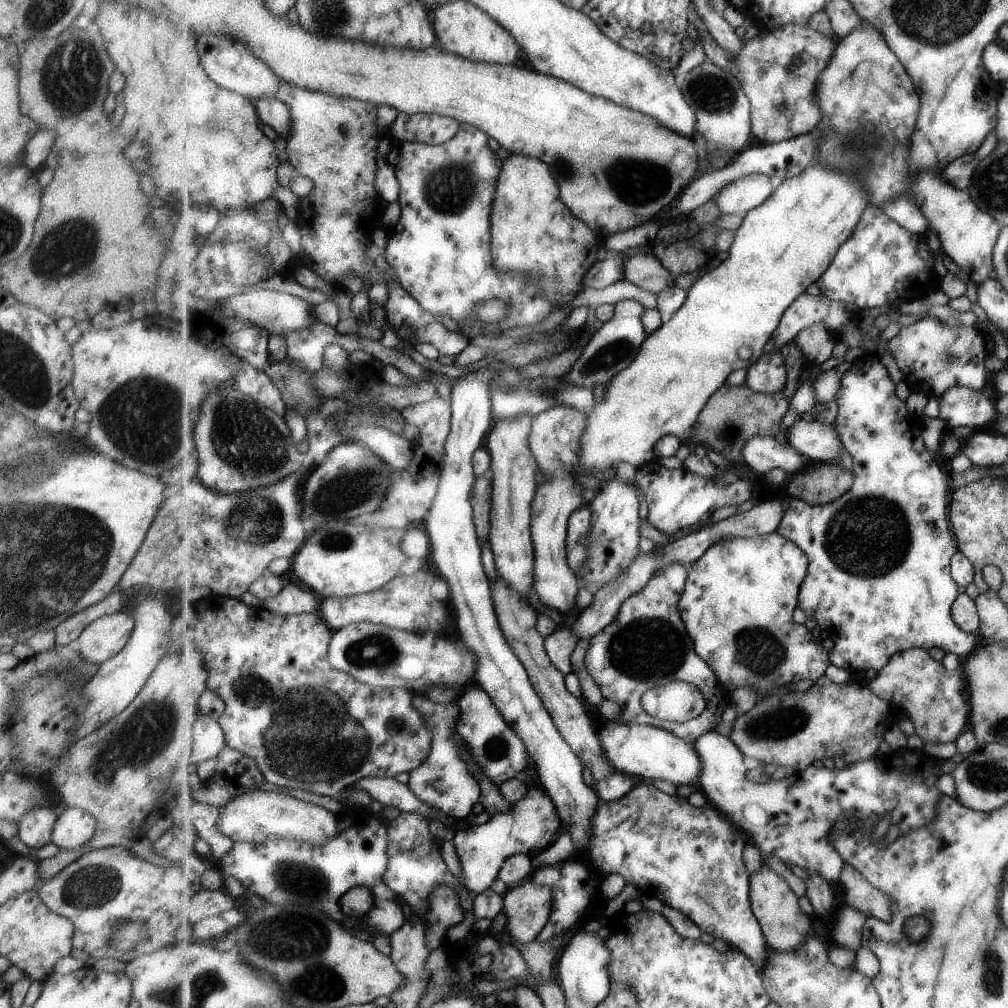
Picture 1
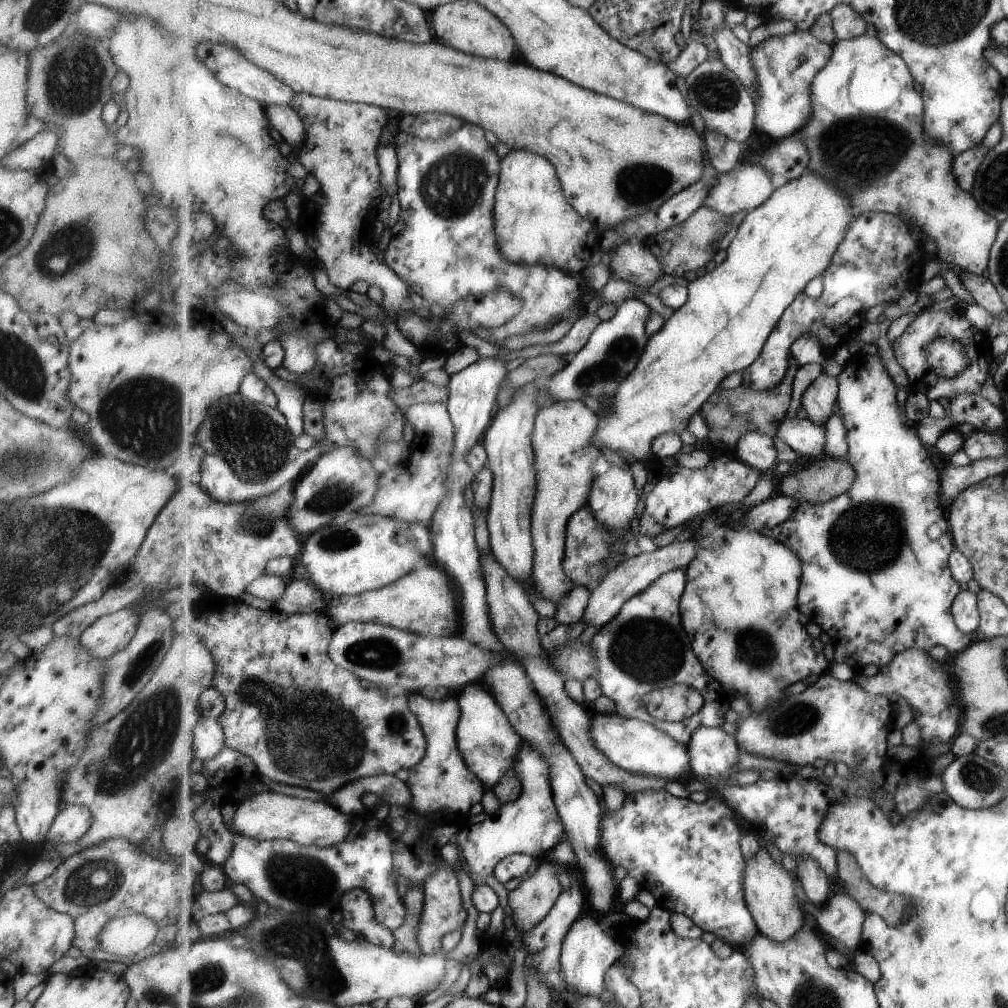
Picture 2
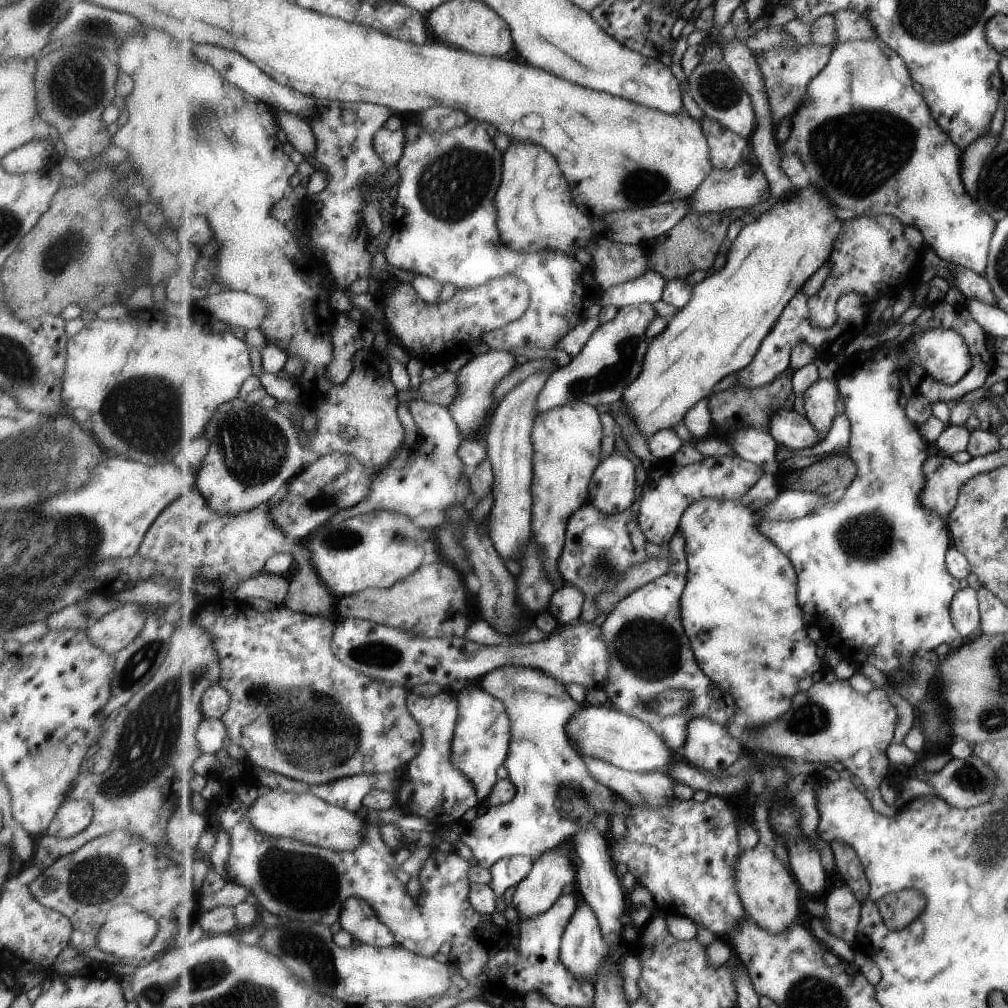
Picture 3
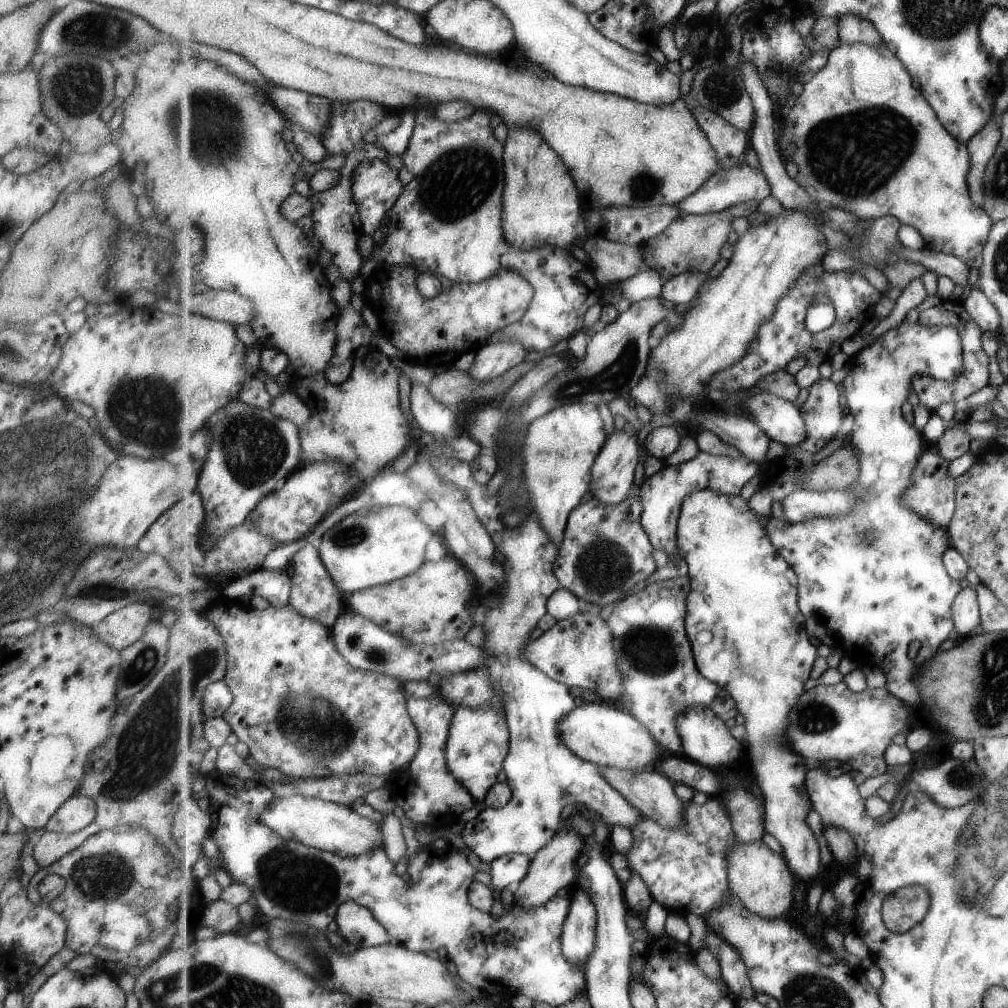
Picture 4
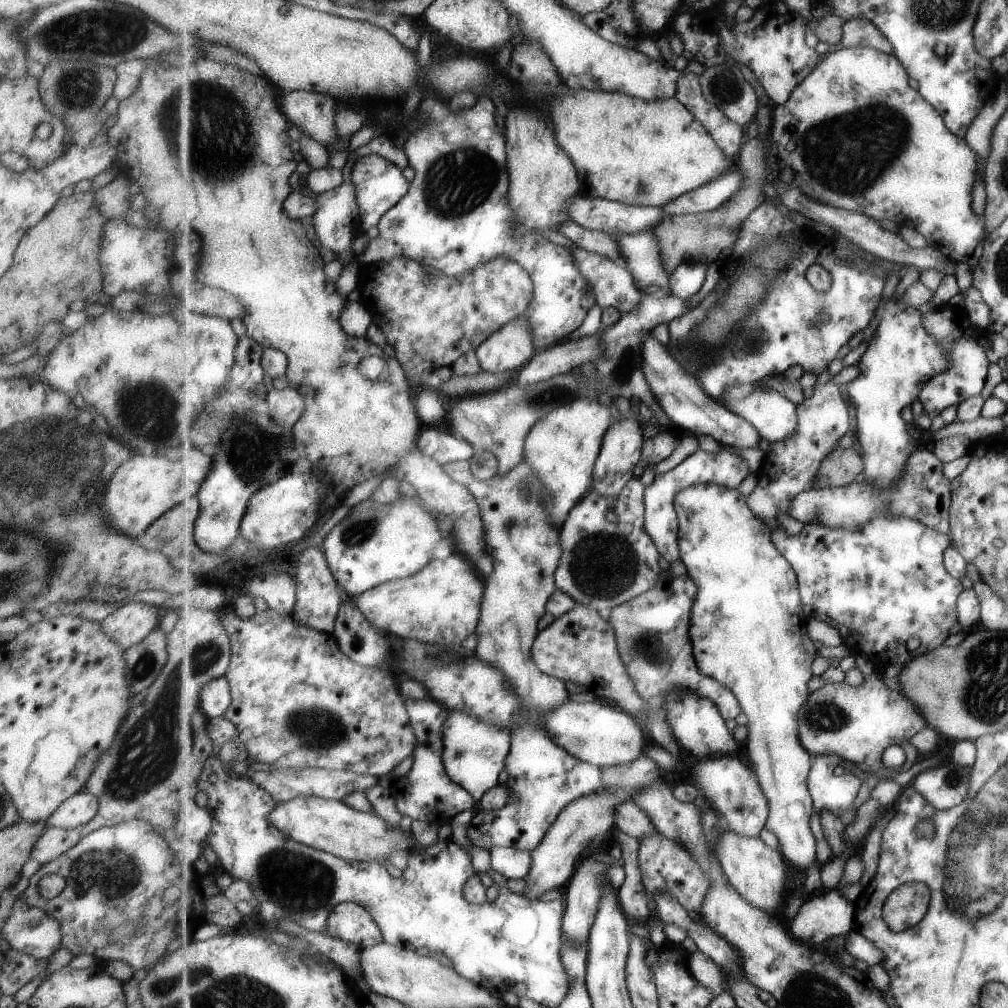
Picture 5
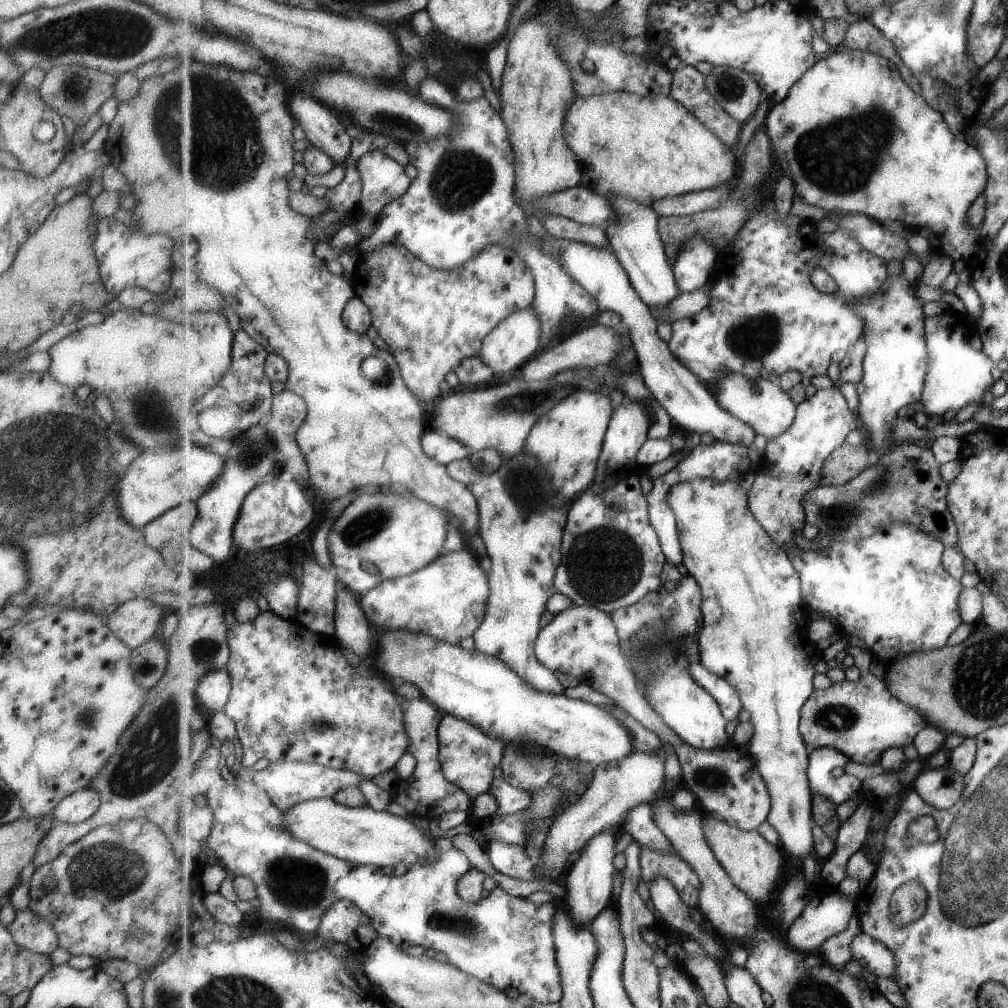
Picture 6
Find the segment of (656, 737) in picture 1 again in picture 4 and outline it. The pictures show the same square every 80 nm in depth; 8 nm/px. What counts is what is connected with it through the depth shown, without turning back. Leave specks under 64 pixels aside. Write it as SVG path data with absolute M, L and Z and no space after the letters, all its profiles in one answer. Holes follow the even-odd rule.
M601 700L575 707L560 722L563 742L583 760L597 763L601 767L617 767L630 771L643 771L661 762L666 752L653 733L631 712L615 706L601 704Z

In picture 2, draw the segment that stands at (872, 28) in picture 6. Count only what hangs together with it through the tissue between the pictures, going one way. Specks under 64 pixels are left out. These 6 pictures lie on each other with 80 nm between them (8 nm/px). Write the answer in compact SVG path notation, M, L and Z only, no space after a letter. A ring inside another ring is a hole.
M838 4L829 14L832 16L838 40L861 37L873 31L865 17L851 5Z

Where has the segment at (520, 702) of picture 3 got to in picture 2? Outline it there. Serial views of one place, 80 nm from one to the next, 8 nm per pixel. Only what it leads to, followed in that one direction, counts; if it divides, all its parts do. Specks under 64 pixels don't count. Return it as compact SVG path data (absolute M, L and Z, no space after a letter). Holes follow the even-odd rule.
M523 740L520 746L512 775L522 782L521 796L516 801L505 803L480 823L465 825L460 822L456 833L457 844L471 870L474 884L482 885L505 856L523 853L540 861L567 838L567 828L558 811L550 783L552 768L544 754L529 741Z

